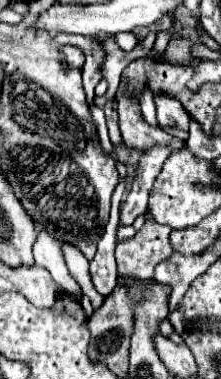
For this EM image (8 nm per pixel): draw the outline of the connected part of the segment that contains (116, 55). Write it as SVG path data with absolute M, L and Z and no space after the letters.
M151 31L147 37L138 44L130 52L125 52L119 48L112 37L108 35L106 40L103 40L103 46L107 50L105 54L105 60L103 60L103 66L101 66L101 72L103 72L103 78L107 80L108 88L107 92L103 96L95 97L95 104L99 108L105 106L107 100L115 98L115 92L117 92L117 86L119 86L119 78L121 78L121 72L125 70L125 66L128 66L132 61L137 58L146 57L150 52L143 52L143 46L147 48L152 48L155 40L157 38L157 33Z

